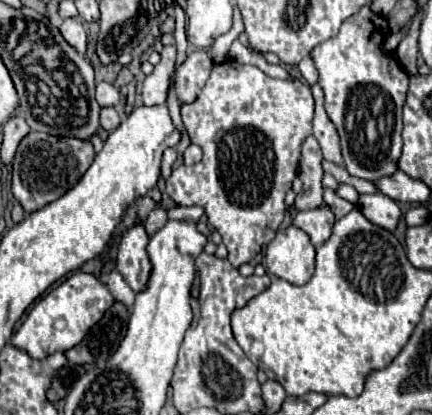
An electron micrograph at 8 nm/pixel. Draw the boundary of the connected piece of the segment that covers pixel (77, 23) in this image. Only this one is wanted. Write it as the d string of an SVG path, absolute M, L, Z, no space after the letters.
M67 18L63 20L61 24L61 34L63 38L81 54L85 54L85 48L87 48L87 38L85 38L85 28L83 28L83 22L81 18Z

